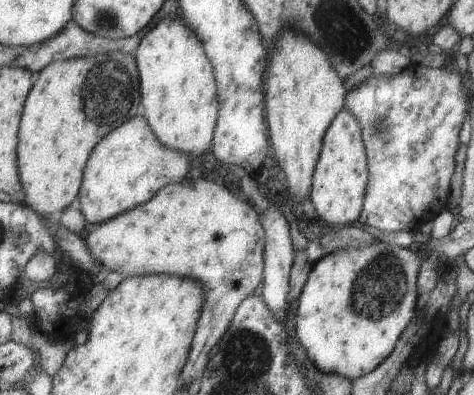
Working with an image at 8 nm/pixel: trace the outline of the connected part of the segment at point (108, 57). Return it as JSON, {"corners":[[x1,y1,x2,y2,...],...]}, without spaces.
{"corners":[[126,52,55,61,35,75,19,125,17,158,25,203,42,217,59,216,78,197,83,173,96,144,113,129,132,119,141,107,136,58]]}

